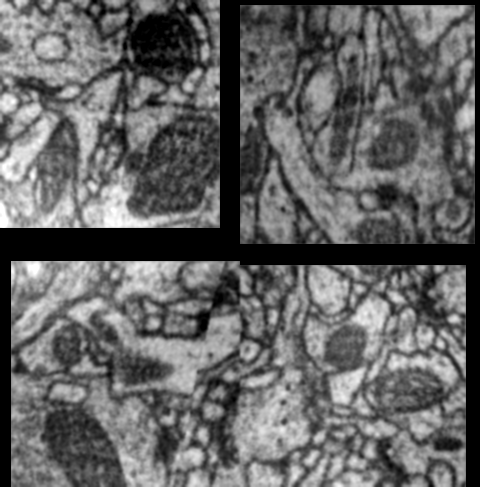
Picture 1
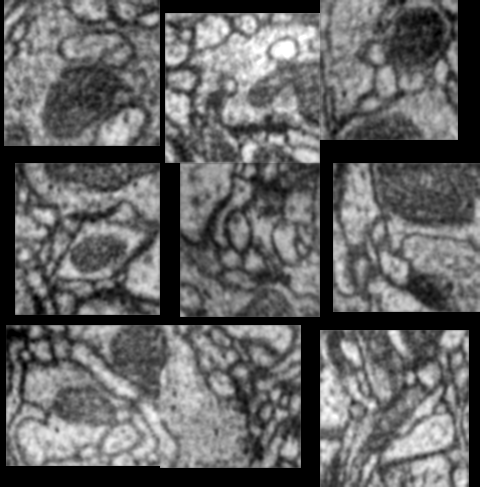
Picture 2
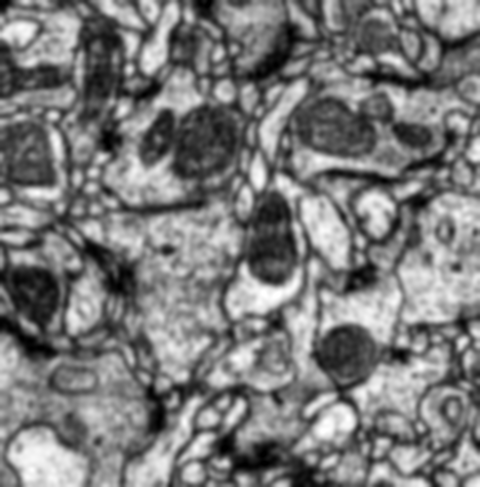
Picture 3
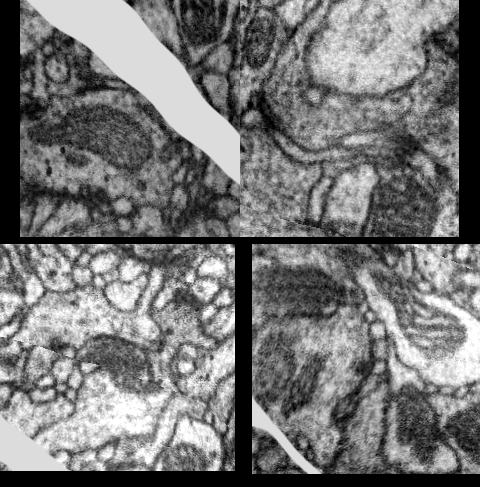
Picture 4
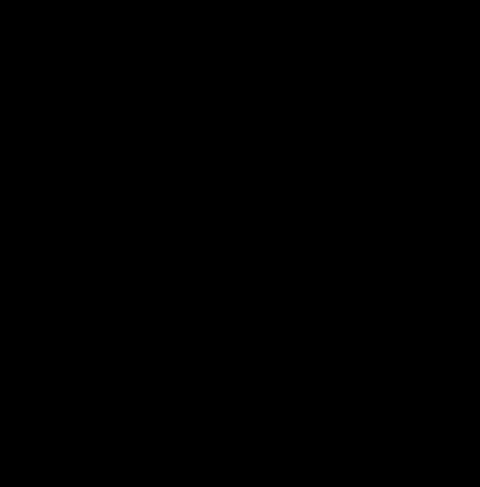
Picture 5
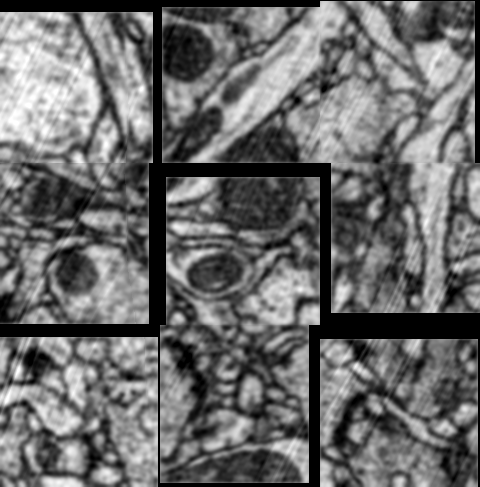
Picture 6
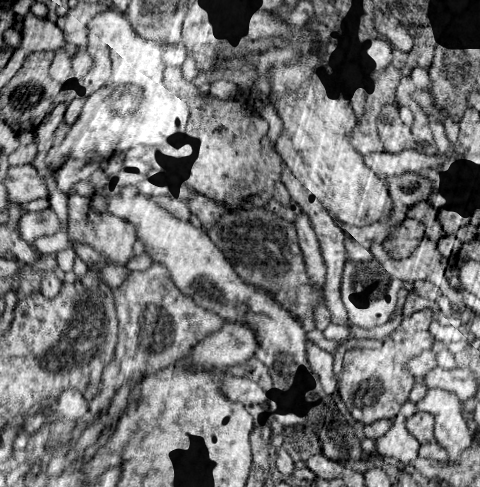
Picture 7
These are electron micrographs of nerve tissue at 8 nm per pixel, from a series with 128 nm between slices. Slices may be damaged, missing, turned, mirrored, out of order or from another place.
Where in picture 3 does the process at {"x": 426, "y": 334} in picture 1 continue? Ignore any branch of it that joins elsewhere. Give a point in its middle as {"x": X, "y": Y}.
{"x": 420, "y": 345}

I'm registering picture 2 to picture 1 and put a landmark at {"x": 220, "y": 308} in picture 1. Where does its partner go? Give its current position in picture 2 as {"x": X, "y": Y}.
{"x": 443, "y": 304}

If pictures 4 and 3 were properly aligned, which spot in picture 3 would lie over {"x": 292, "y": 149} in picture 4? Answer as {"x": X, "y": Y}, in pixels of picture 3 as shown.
{"x": 129, "y": 358}

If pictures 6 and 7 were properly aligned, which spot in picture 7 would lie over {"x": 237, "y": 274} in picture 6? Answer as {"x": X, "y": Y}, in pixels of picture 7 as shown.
{"x": 359, "y": 259}

